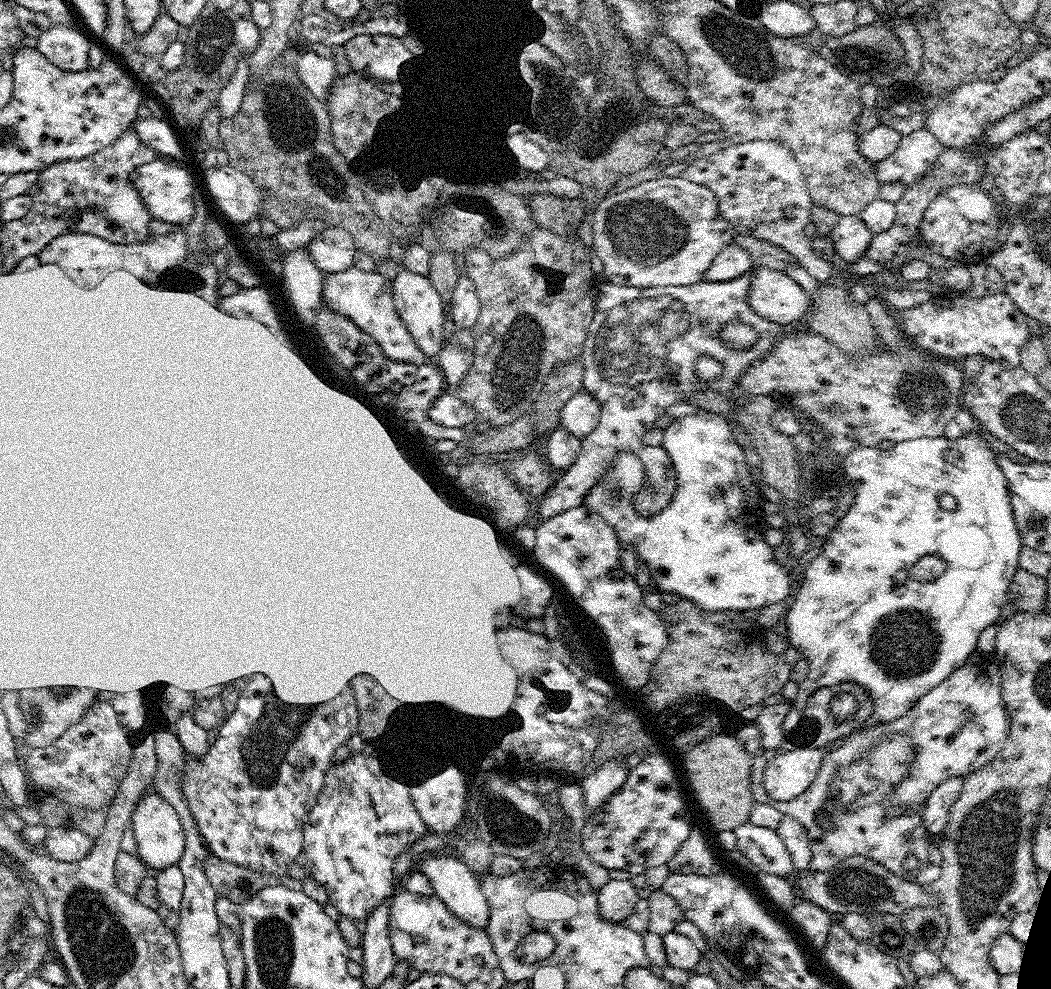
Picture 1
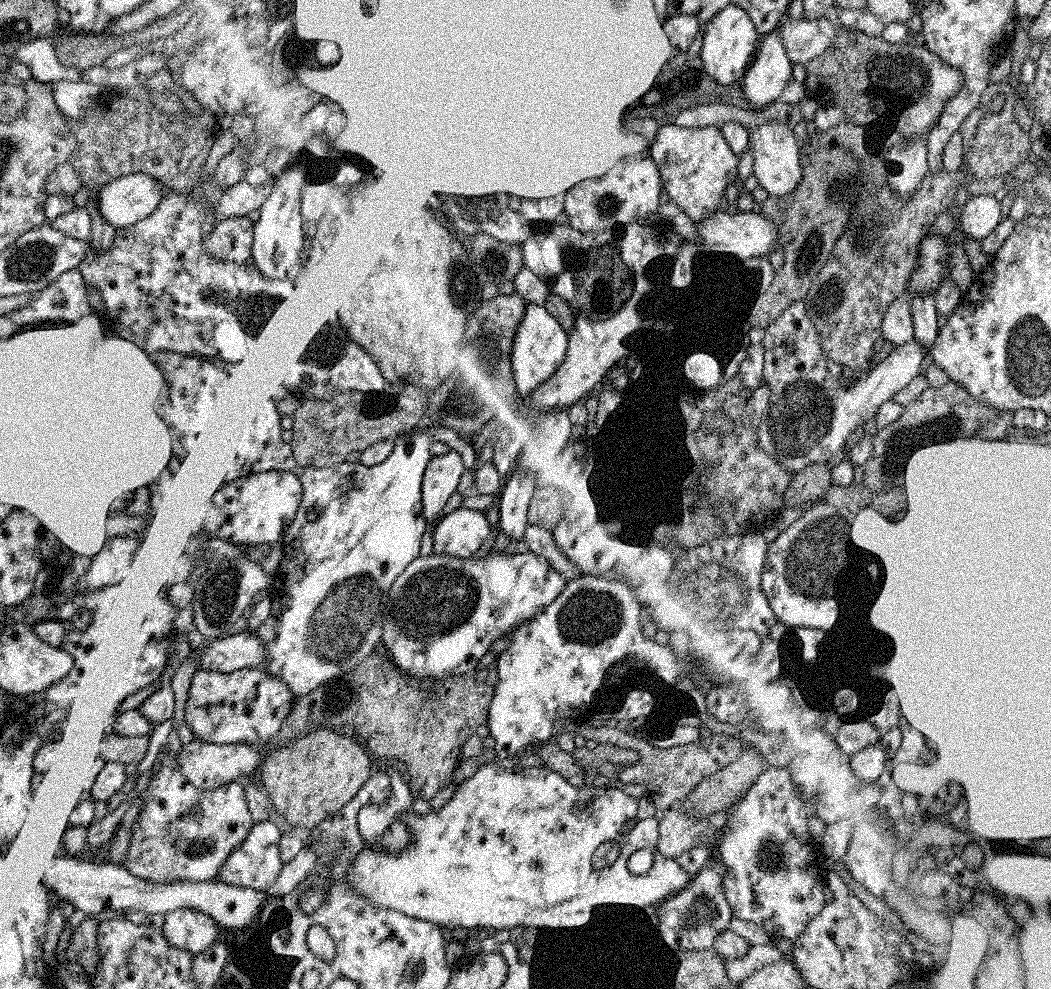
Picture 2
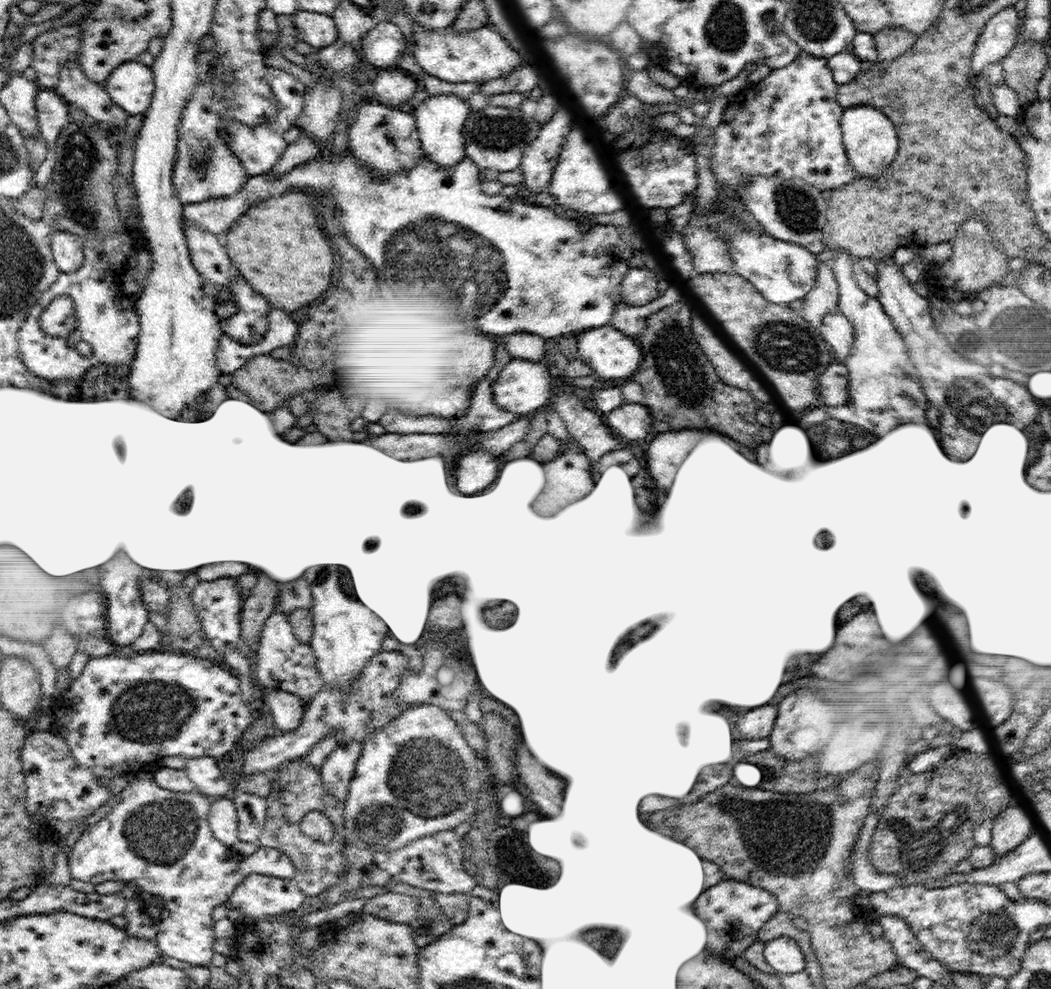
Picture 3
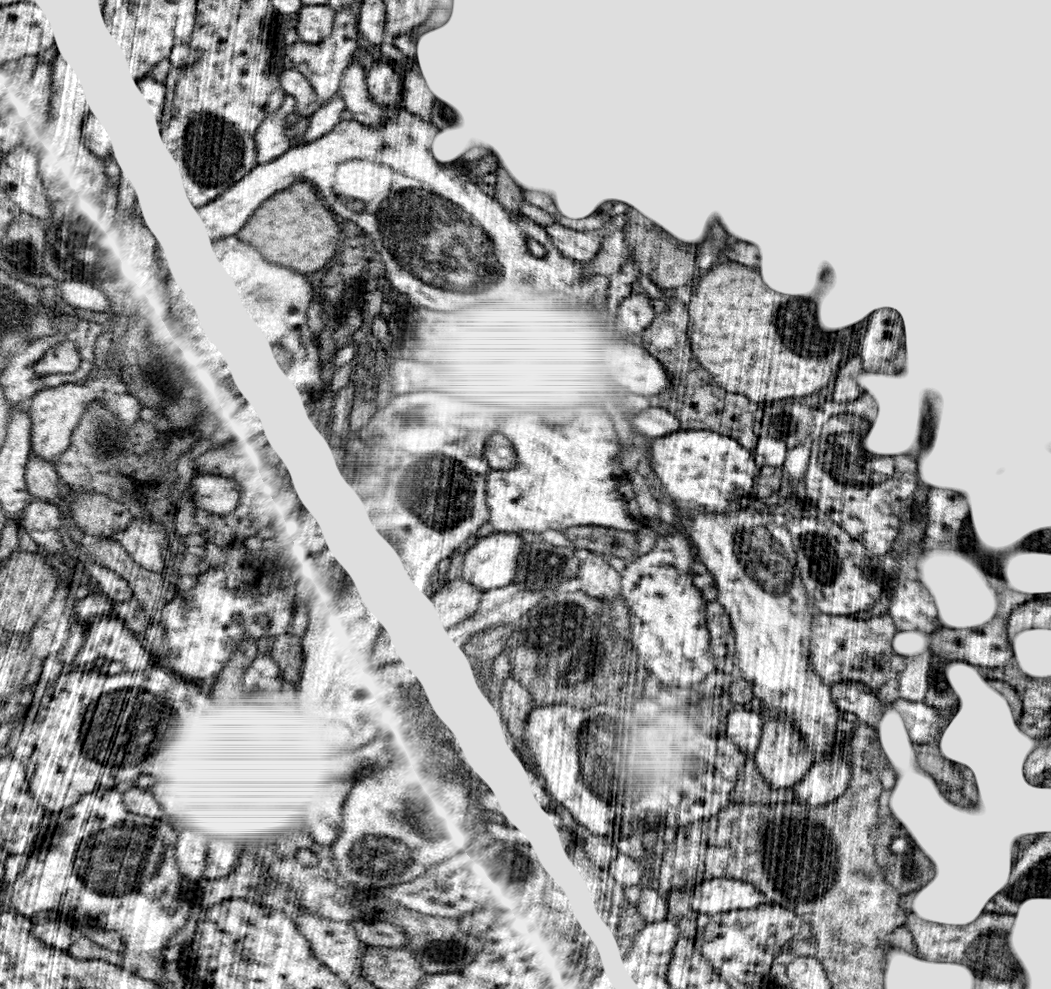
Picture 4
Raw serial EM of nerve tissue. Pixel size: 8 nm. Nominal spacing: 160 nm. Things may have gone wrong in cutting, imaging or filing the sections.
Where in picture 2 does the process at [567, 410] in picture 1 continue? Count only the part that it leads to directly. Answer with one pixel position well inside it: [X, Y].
[652, 568]

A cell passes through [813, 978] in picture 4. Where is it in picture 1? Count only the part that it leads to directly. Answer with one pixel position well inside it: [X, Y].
[343, 1]

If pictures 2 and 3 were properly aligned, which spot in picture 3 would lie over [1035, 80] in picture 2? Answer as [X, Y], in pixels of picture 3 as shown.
[907, 988]

